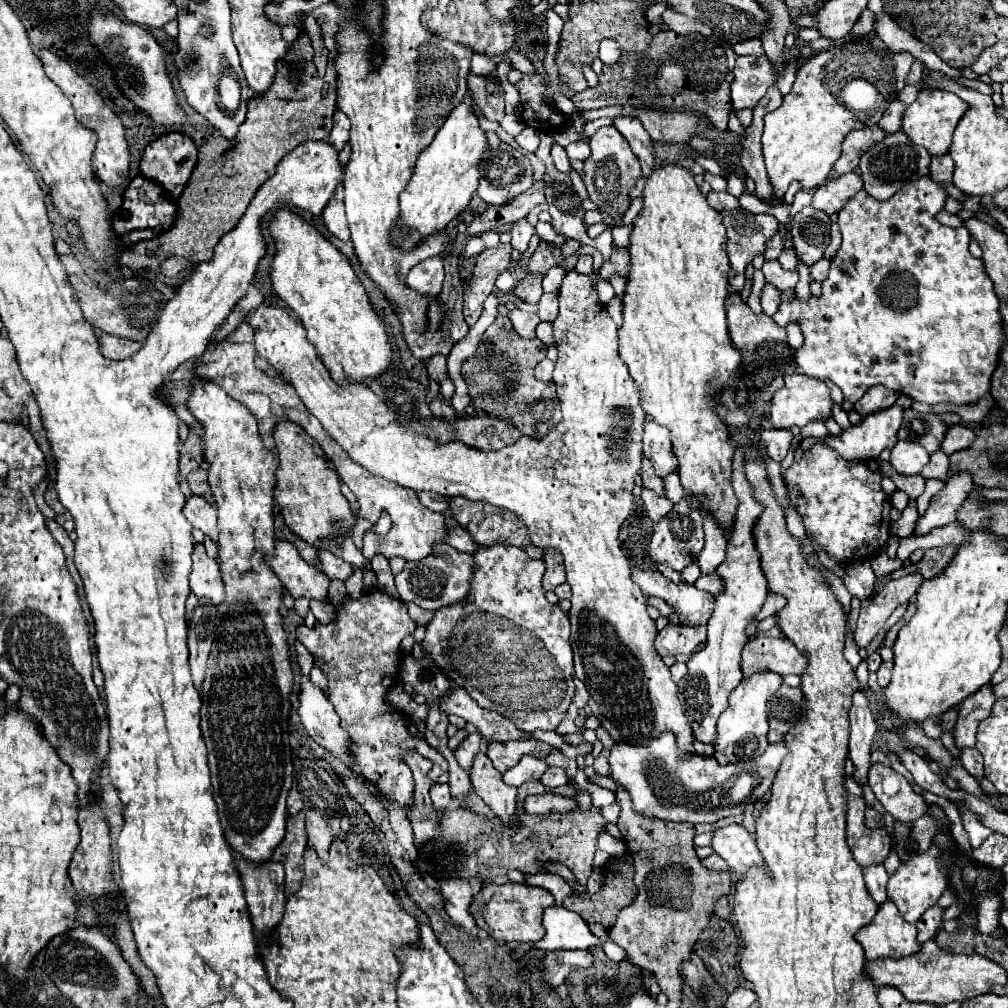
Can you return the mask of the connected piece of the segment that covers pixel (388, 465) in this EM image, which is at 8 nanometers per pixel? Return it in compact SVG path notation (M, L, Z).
M571 271L565 275L563 283L561 283L561 289L559 289L559 315L557 319L553 321L553 337L555 337L555 345L559 349L559 359L557 359L557 365L555 365L555 371L553 371L553 383L557 385L557 399L561 403L561 411L563 411L563 419L541 439L531 439L531 437L521 437L517 443L513 445L507 445L499 451L481 451L481 449L475 449L475 447L469 447L461 441L449 441L449 443L437 443L435 439L429 439L425 435L419 435L415 431L409 431L409 427L403 427L399 421L393 419L393 411L387 407L387 403L377 397L367 385L365 387L341 387L337 383L333 383L329 371L325 369L325 365L321 363L321 359L317 357L313 345L307 341L305 337L305 327L299 319L291 317L285 309L281 307L273 307L273 305L265 305L261 303L253 313L249 313L243 321L247 321L253 331L255 331L255 349L259 353L259 357L263 357L279 375L281 379L285 379L291 387L295 387L297 395L301 397L303 405L307 407L307 411L317 417L323 425L323 429L349 453L349 457L359 463L361 467L365 467L369 473L377 475L377 477L383 477L383 479L389 479L389 481L395 481L399 483L401 487L407 487L407 489L413 489L413 491L435 491L443 497L465 497L469 501L487 501L495 507L505 507L517 515L521 515L521 519L525 521L527 529L529 529L529 537L533 541L535 547L547 551L549 547L555 547L561 551L563 559L565 559L565 569L567 569L567 583L571 585L571 611L569 611L569 619L571 619L571 645L573 645L573 655L575 655L575 673L577 677L589 687L589 693L591 693L591 699L599 705L599 711L601 711L601 723L603 727L609 731L609 735L617 741L617 743L649 743L651 739L655 739L659 733L663 731L673 731L675 737L677 737L677 745L681 745L681 749L691 749L691 743L693 743L693 731L691 731L691 725L687 723L687 717L683 715L683 707L681 707L681 701L677 699L677 685L673 683L671 679L671 673L669 673L669 667L663 663L663 659L659 657L653 641L655 641L655 635L657 635L657 629L655 629L655 621L647 615L647 599L643 597L641 589L631 581L631 567L627 563L627 557L625 553L621 551L619 547L619 541L617 541L617 535L619 535L619 527L621 523L627 519L629 511L631 511L631 505L633 505L633 495L631 495L631 489L633 489L633 477L639 473L639 465L641 465L641 435L643 435L643 421L645 421L645 411L641 409L641 403L639 403L639 395L637 395L637 387L633 383L633 379L629 379L629 371L625 367L625 363L621 361L619 353L617 353L617 325L613 323L613 319L609 317L609 313L605 311L605 307L599 303L597 299L597 291L593 289L591 285L591 277L589 275L581 275L577 271Z

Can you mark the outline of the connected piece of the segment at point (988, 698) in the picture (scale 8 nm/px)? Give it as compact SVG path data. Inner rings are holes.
M987 683L985 687L981 687L977 693L967 697L959 705L959 719L957 719L957 727L955 727L955 733L953 733L955 735L955 745L959 749L975 747L977 727L983 719L987 719L991 715L995 699L997 697L993 693L993 685Z

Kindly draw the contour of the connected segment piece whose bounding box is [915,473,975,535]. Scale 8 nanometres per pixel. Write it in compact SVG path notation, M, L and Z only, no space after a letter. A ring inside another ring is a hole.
M959 473L959 475L949 477L945 487L931 499L929 509L921 515L915 535L925 535L935 527L953 523L957 507L961 507L961 503L967 499L973 487L975 485L973 485L971 473Z

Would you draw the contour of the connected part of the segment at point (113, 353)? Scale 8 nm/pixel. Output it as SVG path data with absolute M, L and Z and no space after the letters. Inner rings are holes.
M101 335L99 337L99 345L101 345L101 353L107 359L115 359L115 361L127 359L135 351L141 349L141 343L129 341L129 339L121 339L121 337L115 337L115 335Z

